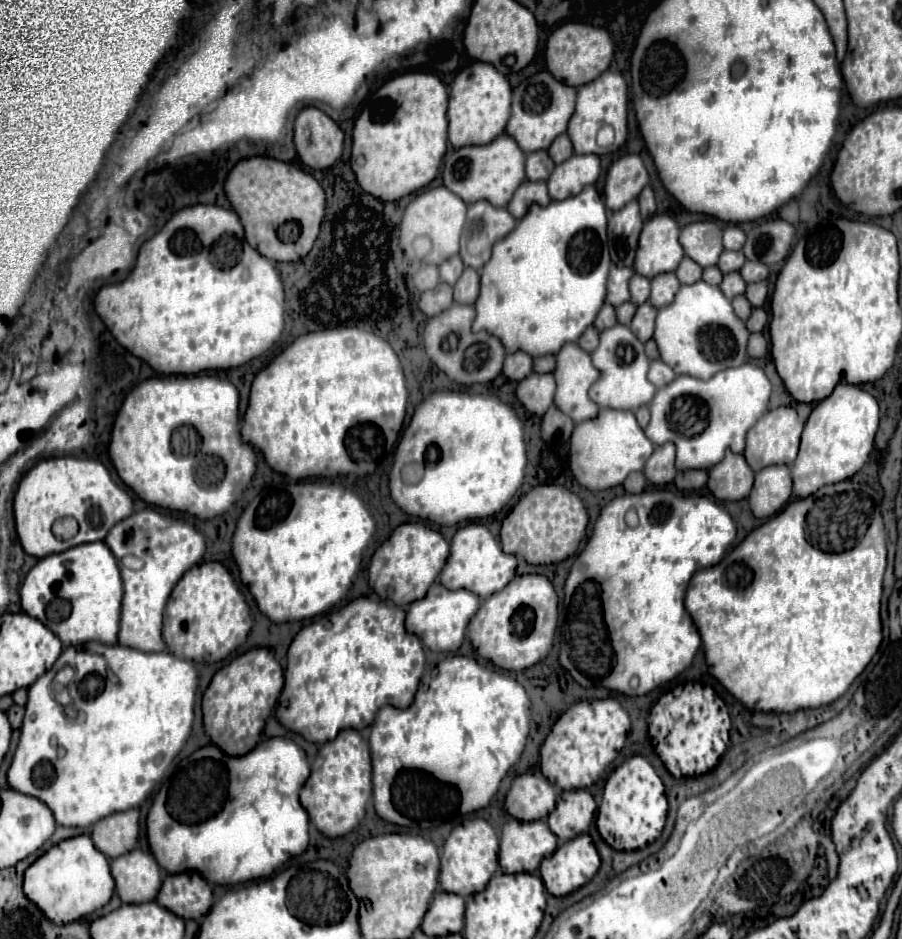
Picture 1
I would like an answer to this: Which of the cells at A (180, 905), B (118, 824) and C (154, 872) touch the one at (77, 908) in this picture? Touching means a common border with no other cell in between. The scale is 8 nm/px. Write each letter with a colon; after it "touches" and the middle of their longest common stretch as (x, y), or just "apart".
A: apart
B: touches (96, 846)
C: touches (112, 876)

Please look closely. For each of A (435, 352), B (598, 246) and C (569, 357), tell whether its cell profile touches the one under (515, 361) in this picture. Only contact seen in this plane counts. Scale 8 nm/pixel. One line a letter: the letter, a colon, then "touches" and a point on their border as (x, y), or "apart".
A: touches (502, 364)
B: touches (523, 351)
C: apart

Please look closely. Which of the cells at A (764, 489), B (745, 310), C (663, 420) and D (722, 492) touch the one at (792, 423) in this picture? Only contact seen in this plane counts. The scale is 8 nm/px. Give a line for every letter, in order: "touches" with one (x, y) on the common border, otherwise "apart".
A: touches (773, 464)
B: apart
C: touches (751, 428)
D: touches (748, 463)

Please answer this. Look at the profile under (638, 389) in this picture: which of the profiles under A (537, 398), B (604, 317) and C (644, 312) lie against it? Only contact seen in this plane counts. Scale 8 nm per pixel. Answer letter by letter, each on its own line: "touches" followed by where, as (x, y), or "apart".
A: apart
B: touches (608, 327)
C: touches (634, 335)

